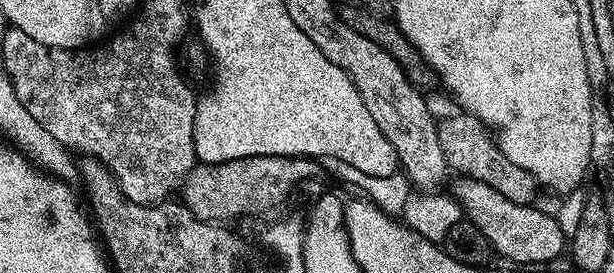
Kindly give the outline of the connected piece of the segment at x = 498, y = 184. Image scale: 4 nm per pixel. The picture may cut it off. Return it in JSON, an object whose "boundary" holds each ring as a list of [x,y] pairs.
{"boundary":[[[465,112],[457,113],[451,118],[441,119],[438,122],[440,148],[446,157],[447,167],[455,175],[480,180],[484,184],[496,188],[496,192],[500,192],[500,196],[508,196],[508,200],[512,200],[512,204],[531,205],[535,201],[534,197],[540,193],[540,187],[532,175],[524,168],[512,164],[512,160],[508,160],[508,156],[504,156],[490,127],[485,126],[476,116]]]}

